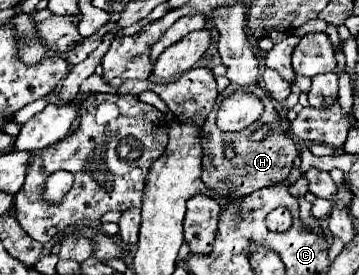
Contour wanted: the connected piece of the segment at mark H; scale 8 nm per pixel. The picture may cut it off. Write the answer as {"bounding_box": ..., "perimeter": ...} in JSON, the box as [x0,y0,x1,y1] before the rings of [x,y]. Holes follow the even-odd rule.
{"bounding_box":[203,82,297,212],"perimeter":[[[255,82],[251,86],[247,86],[247,92],[257,94],[263,104],[265,104],[265,112],[261,116],[259,122],[251,124],[249,128],[241,130],[241,132],[223,132],[217,128],[217,110],[219,110],[219,102],[221,98],[217,98],[217,104],[213,106],[213,110],[207,116],[207,124],[205,124],[205,158],[203,158],[203,182],[209,190],[213,190],[213,198],[217,200],[217,204],[221,206],[221,212],[231,204],[243,200],[247,194],[261,190],[265,186],[271,186],[275,182],[283,182],[291,168],[293,168],[293,160],[297,158],[297,148],[293,144],[293,138],[289,134],[281,134],[279,132],[279,116],[277,116],[277,108],[273,104],[273,100],[269,98],[269,94]],[[261,126],[269,128],[269,136],[261,142],[253,142],[249,136],[259,130]],[[233,144],[233,146],[241,146],[241,154],[235,154],[233,160],[225,158],[225,146]]]}

